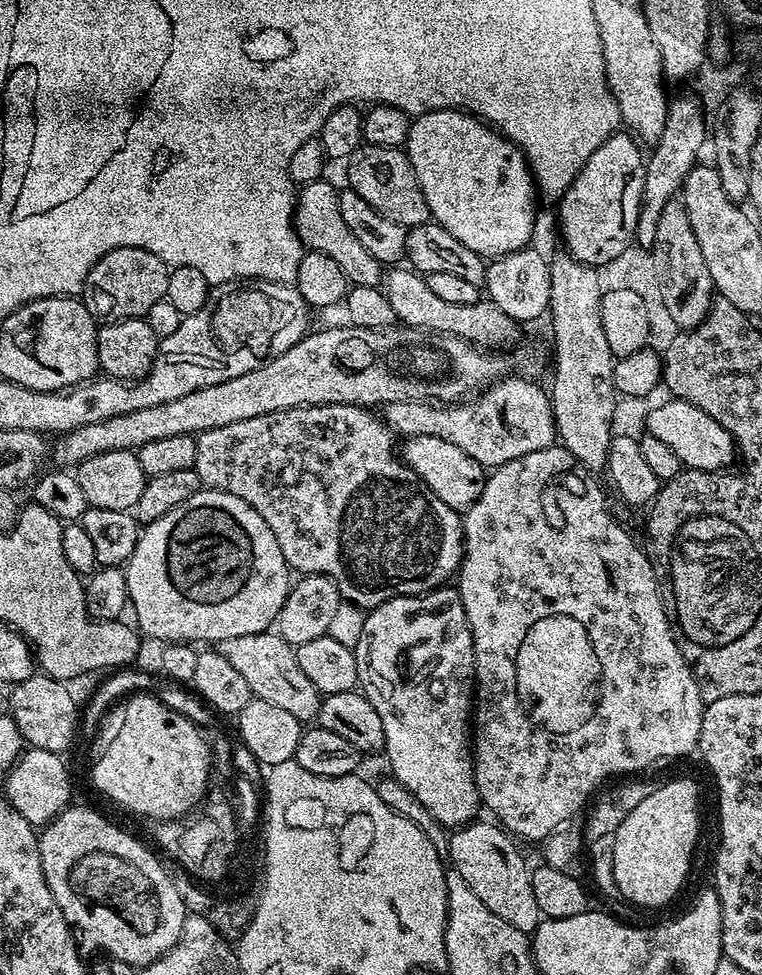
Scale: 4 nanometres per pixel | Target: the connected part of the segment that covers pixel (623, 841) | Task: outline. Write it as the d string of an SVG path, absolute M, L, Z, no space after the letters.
M672 780L669 784L661 783L650 798L644 798L630 814L623 819L614 835L614 882L616 891L622 897L625 896L632 904L641 904L644 908L660 908L663 904L668 904L680 892L680 887L684 884L684 879L688 876L688 867L692 864L692 851L696 848L696 835L700 832L700 792L696 789L696 784L692 780Z

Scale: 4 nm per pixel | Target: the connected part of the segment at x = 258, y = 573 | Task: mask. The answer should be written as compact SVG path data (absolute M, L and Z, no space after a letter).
M216 488L202 490L194 494L182 506L170 510L170 514L162 514L154 522L150 522L140 533L140 541L134 550L134 554L126 565L128 577L128 599L131 607L136 607L136 620L139 631L145 637L153 636L159 642L197 642L196 640L213 640L219 642L226 638L238 638L242 634L258 634L269 631L277 623L280 612L288 600L288 589L290 587L290 569L284 560L282 550L266 522L253 510L242 498L234 498L229 492L219 492Z

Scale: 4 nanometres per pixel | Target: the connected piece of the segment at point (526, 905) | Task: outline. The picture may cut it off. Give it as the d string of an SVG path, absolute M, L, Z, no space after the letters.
M480 823L465 824L448 836L451 867L462 874L467 886L499 918L524 933L535 933L542 917L538 902L534 902L532 874L526 866L524 853L520 848L516 849L517 841L499 823Z

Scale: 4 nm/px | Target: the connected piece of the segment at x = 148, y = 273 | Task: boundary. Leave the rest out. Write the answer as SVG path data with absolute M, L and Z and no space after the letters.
M145 248L110 250L110 254L98 258L98 262L94 262L94 266L86 278L82 293L86 310L90 310L90 314L97 322L138 320L147 317L150 306L154 306L154 302L166 297L166 282L168 281L169 271L168 265L162 262L162 258L154 258L154 254L150 254L150 250Z

